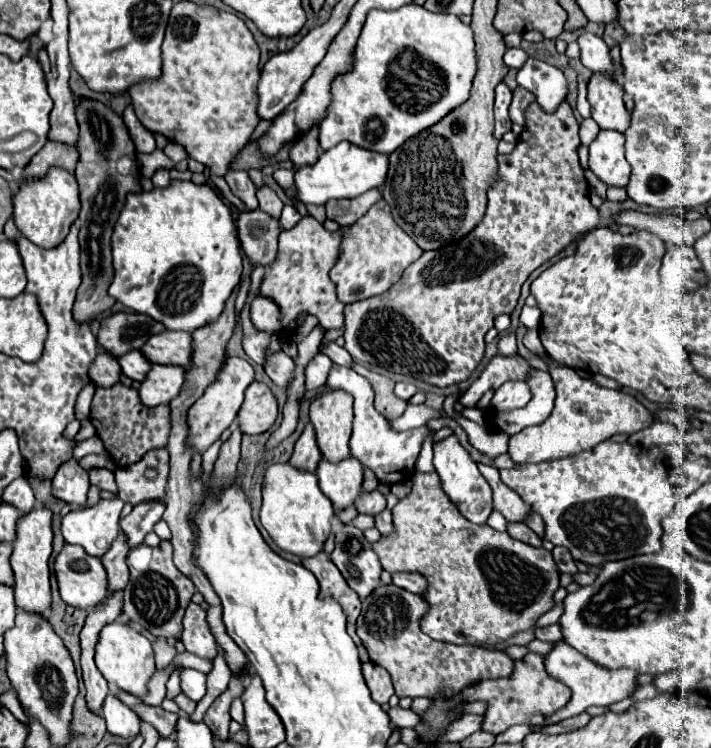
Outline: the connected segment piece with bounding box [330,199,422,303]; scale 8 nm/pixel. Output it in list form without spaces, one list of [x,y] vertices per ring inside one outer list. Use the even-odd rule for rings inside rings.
[[[380,199],[376,205],[370,207],[370,211],[364,217],[360,217],[354,225],[344,229],[340,255],[330,271],[330,279],[336,285],[338,299],[342,303],[354,303],[388,291],[402,277],[404,269],[410,263],[414,263],[420,255],[422,249],[416,245],[412,237],[408,237],[400,229],[400,225],[396,225],[388,209],[388,203]]]

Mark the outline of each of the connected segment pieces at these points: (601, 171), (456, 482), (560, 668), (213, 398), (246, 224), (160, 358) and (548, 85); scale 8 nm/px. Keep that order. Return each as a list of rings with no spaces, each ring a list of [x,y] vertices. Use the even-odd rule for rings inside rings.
[[[602,131],[590,145],[590,171],[606,187],[626,187],[630,165],[624,159],[624,135],[618,131]]]
[[[450,435],[448,439],[434,445],[434,467],[440,477],[442,491],[450,497],[450,501],[456,505],[456,509],[460,509],[460,513],[468,521],[472,521],[476,525],[480,525],[480,523],[484,525],[492,513],[492,489],[486,483],[486,479],[482,477],[482,473],[478,471],[478,465],[470,459],[468,451],[458,443],[458,439],[454,435]]]
[[[560,641],[546,655],[546,671],[552,677],[564,681],[572,689],[572,699],[570,699],[570,703],[564,709],[560,709],[556,715],[548,717],[548,721],[544,721],[542,727],[548,727],[552,723],[560,723],[562,719],[580,715],[592,705],[612,705],[616,701],[622,701],[622,699],[630,697],[636,691],[636,687],[638,687],[638,673],[632,673],[632,669],[604,669],[602,665],[596,665],[592,659],[584,657],[582,653],[578,653],[576,649],[572,649],[564,641]]]
[[[228,357],[224,367],[220,369],[216,381],[212,385],[208,385],[208,389],[204,391],[204,395],[190,407],[188,413],[188,425],[190,425],[190,435],[188,435],[188,445],[192,445],[192,449],[204,453],[214,441],[220,439],[222,431],[228,429],[232,425],[232,421],[236,419],[242,399],[244,399],[244,391],[246,387],[254,381],[254,367],[240,357]]]
[[[256,209],[252,213],[240,213],[238,229],[242,247],[252,265],[260,263],[266,267],[268,263],[274,261],[280,233],[278,219],[272,219],[272,215]]]
[[[162,331],[144,343],[142,353],[150,363],[180,365],[188,369],[192,357],[192,337],[186,331]]]
[[[528,59],[524,69],[518,71],[516,81],[536,97],[536,103],[544,113],[556,113],[560,103],[568,97],[568,81],[564,73],[538,59]]]

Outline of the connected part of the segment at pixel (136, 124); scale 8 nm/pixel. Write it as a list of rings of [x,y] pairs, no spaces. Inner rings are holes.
[[[128,107],[128,109],[124,111],[124,123],[126,123],[128,131],[130,131],[130,137],[132,137],[138,153],[152,153],[152,151],[156,149],[154,135],[142,127],[142,123],[136,119],[132,107]]]

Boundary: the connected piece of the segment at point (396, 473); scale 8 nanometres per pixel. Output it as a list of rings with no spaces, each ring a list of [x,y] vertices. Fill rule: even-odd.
[[[334,365],[330,369],[326,385],[332,389],[344,389],[354,397],[354,427],[352,427],[352,437],[350,437],[352,457],[358,457],[358,461],[364,467],[372,469],[380,485],[390,487],[398,481],[410,479],[414,475],[414,463],[418,459],[422,443],[428,437],[428,429],[418,427],[418,429],[408,429],[408,431],[396,433],[390,427],[390,421],[374,409],[374,391],[372,391],[370,381],[366,377],[354,373],[350,367]]]

